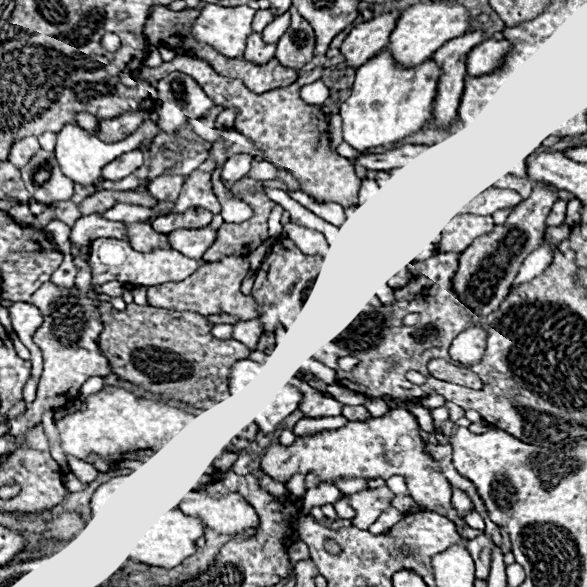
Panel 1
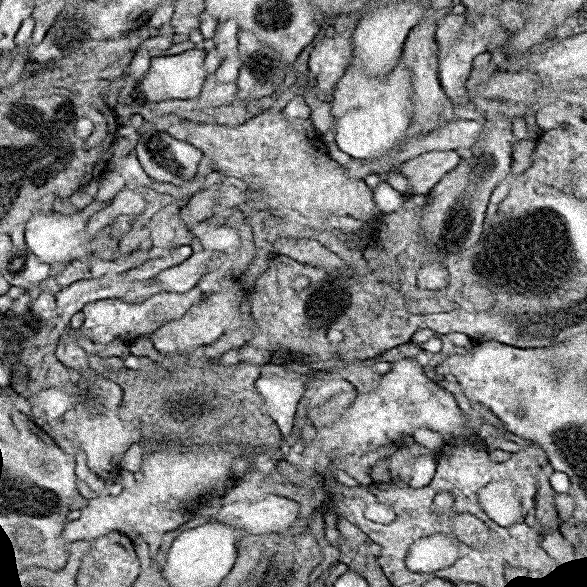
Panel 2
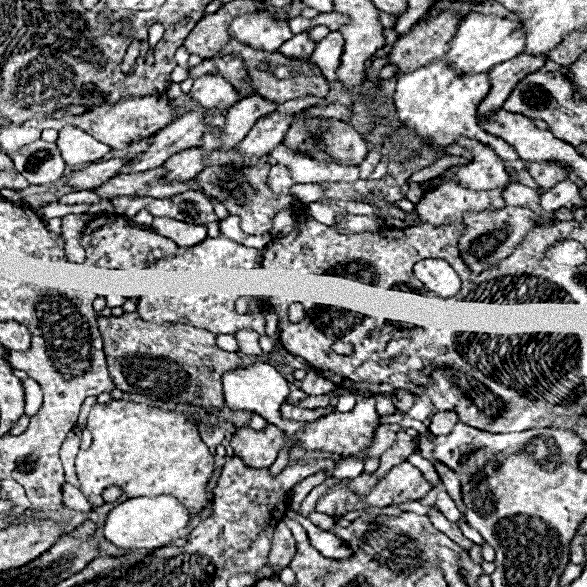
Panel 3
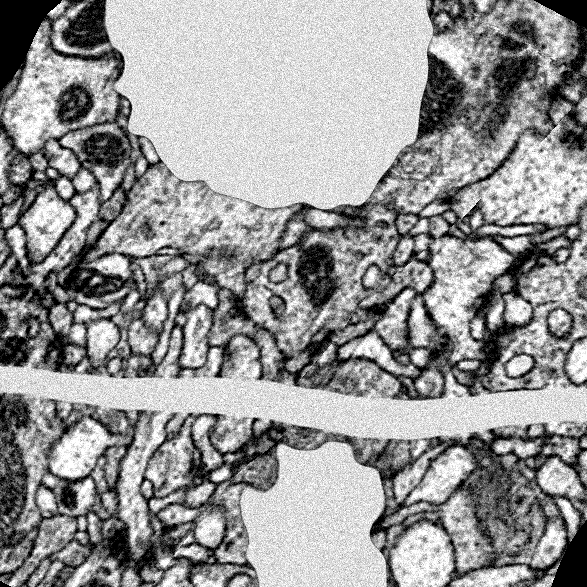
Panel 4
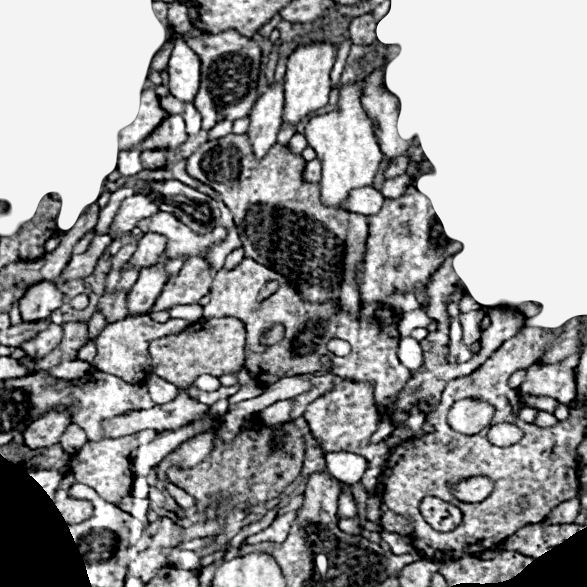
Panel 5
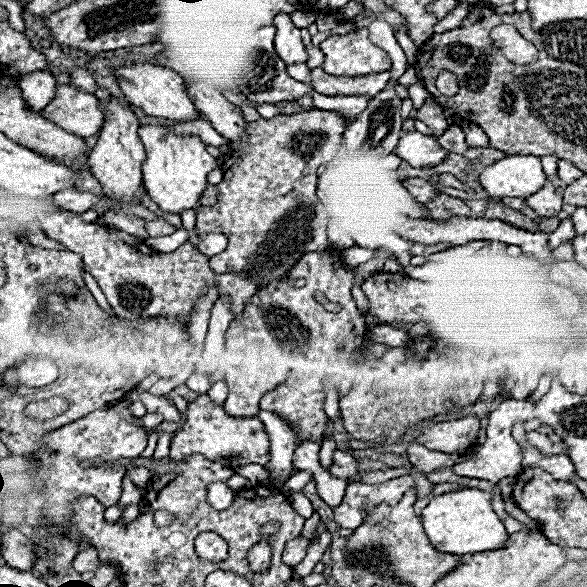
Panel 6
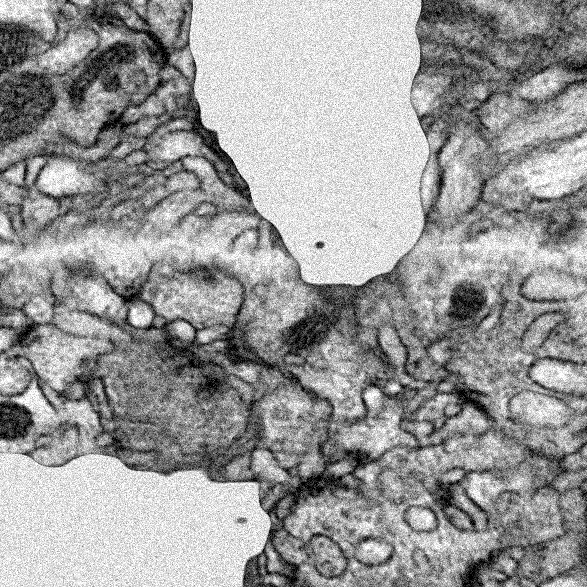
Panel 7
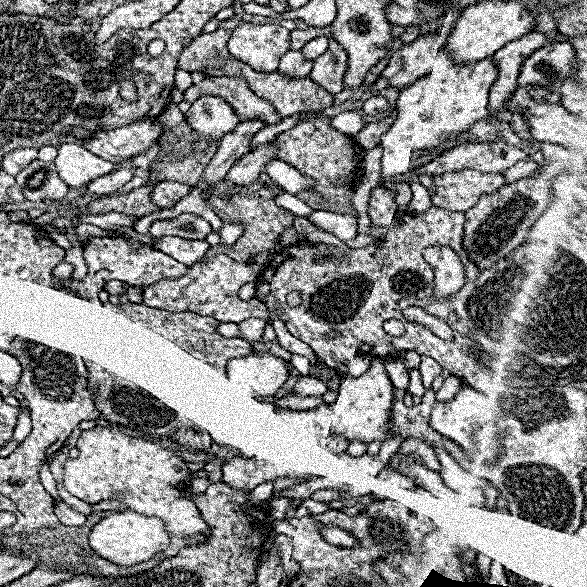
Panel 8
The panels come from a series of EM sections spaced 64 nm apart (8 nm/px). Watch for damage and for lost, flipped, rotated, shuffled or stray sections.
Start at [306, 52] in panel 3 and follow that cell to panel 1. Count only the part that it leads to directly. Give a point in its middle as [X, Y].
[256, 52]

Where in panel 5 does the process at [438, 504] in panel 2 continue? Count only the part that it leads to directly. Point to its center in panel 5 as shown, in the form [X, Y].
[474, 490]

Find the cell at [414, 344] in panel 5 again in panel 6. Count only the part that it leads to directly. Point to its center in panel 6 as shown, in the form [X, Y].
[217, 392]

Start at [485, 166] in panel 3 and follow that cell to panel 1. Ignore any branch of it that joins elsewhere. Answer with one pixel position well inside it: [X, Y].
[483, 203]

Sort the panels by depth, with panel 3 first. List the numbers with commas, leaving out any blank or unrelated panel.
3, 8, 1, 2, 4, 6, 7, 5

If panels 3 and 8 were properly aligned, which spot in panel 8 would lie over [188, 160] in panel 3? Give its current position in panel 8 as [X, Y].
[186, 180]

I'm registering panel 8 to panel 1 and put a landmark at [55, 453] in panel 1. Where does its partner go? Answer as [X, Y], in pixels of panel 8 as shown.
[49, 490]

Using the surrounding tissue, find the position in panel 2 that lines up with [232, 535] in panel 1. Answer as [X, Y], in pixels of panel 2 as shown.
[271, 528]

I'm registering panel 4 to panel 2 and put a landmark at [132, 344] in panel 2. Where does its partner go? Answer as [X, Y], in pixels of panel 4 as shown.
[203, 466]

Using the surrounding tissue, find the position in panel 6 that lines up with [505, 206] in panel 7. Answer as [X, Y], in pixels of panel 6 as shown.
[79, 205]

